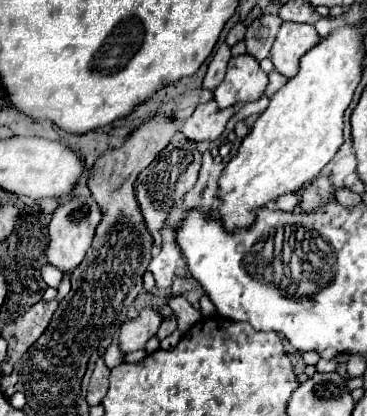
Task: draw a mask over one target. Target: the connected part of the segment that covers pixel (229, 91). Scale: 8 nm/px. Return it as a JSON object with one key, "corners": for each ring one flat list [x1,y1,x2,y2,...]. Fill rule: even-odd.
{"corners":[[249,53,229,59,227,75,215,89,215,101,219,109,255,101,267,87,267,75,261,71,259,61]]}

